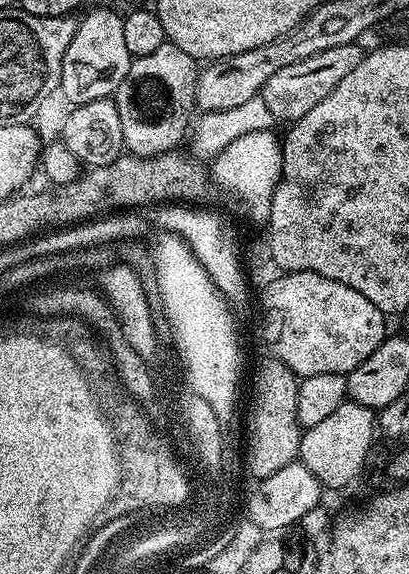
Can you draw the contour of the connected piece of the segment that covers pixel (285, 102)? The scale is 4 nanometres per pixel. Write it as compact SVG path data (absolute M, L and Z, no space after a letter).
M357 42L331 46L331 50L323 50L311 58L291 62L291 66L283 66L283 70L275 70L275 74L267 78L259 93L275 120L277 122L298 120L303 118L303 114L307 114L307 110L323 102L323 98L327 98L327 94L331 94L331 90L335 90L335 86L339 86L339 82L343 82L343 78L351 74L351 70L355 70L355 66L359 66L363 55L361 46Z

